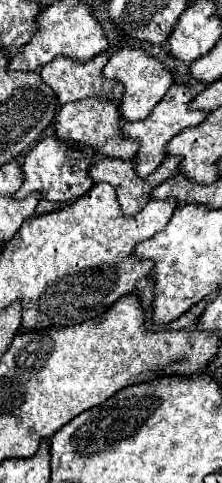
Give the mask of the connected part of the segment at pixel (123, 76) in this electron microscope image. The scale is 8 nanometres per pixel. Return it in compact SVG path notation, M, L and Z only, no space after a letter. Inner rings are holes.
M124 48L116 52L104 66L102 76L106 80L116 80L124 84L124 94L120 100L120 114L122 114L122 120L126 122L138 122L142 118L148 118L152 108L162 100L166 90L172 86L172 74L168 72L168 68L164 68L160 60L148 56L140 48Z

